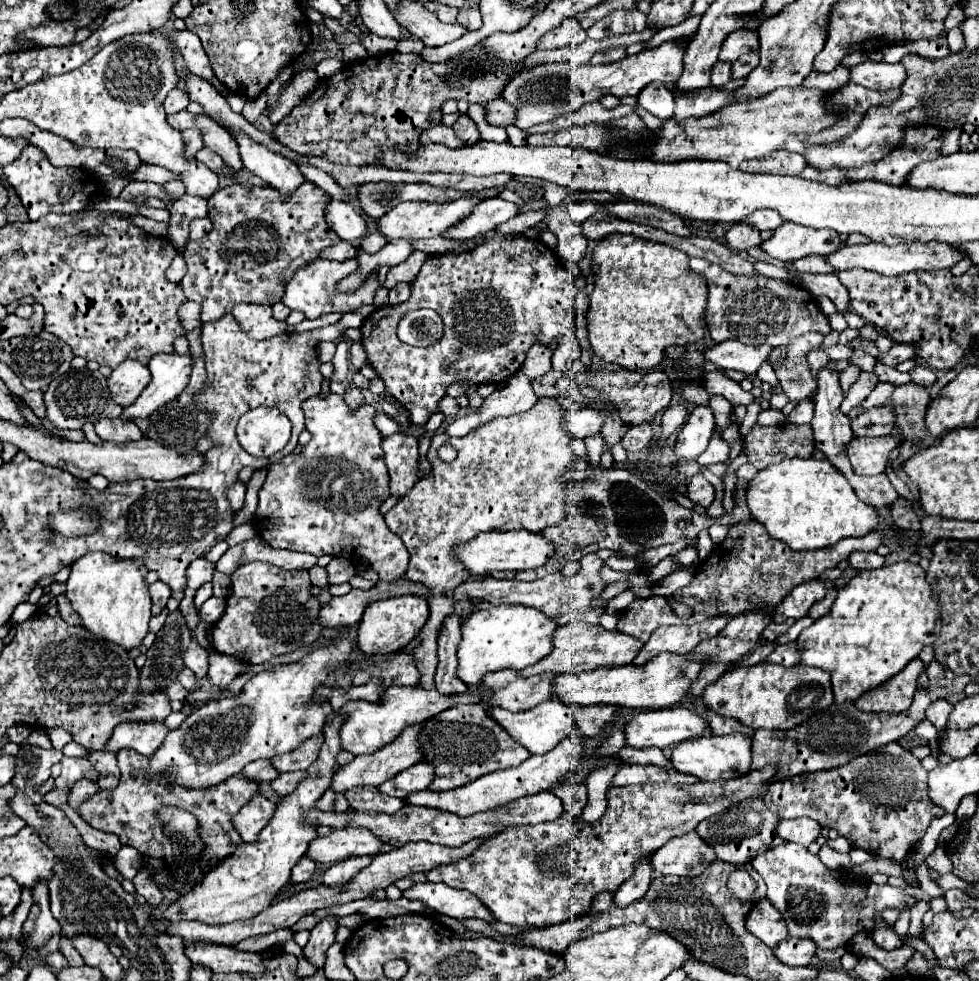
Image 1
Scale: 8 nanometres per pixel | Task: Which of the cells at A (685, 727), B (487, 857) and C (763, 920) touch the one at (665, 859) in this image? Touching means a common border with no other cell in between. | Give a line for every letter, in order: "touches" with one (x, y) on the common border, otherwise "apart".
A: apart
B: touches (669, 840)
C: apart

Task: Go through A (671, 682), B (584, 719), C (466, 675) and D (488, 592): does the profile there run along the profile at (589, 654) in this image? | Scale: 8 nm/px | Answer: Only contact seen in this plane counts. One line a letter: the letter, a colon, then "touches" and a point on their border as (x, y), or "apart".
A: touches (593, 670)
B: apart
C: touches (545, 655)
D: touches (579, 620)

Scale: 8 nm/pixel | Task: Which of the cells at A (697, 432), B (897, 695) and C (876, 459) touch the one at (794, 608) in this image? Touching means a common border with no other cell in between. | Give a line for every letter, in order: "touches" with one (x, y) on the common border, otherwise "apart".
A: apart
B: apart
C: apart

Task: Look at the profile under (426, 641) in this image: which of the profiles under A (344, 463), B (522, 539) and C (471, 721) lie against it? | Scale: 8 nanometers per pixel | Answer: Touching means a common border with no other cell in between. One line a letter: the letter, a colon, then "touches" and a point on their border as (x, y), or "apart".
A: touches (401, 542)
B: touches (486, 532)
C: apart

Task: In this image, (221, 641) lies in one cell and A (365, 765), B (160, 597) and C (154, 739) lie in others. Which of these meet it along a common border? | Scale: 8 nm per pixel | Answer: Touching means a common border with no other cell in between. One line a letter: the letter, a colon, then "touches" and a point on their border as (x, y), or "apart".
A: apart
B: apart
C: apart

